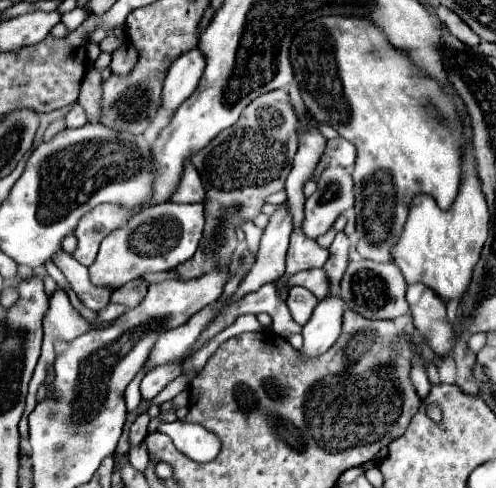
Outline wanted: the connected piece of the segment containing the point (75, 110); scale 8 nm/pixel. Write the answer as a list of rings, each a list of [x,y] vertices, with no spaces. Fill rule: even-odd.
[[[76,103],[74,107],[72,107],[72,111],[64,117],[64,121],[66,121],[66,127],[68,129],[74,129],[74,127],[82,127],[82,125],[86,125],[88,123],[88,119],[86,119],[86,113],[84,113],[84,109]]]

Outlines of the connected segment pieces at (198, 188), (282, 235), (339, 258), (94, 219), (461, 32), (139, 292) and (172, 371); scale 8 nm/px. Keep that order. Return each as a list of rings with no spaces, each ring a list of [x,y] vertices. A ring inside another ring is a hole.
[[[186,165],[182,185],[178,185],[178,193],[174,193],[174,197],[170,197],[170,201],[204,203],[204,199],[206,199],[206,191],[204,191],[204,187],[200,183],[198,171],[194,169],[194,165]]]
[[[284,201],[284,203],[278,205],[274,215],[270,215],[270,221],[268,221],[268,225],[264,229],[264,235],[262,235],[262,243],[260,243],[260,251],[258,251],[258,261],[252,265],[250,273],[240,281],[238,291],[226,301],[226,305],[230,301],[236,301],[238,297],[244,297],[246,293],[252,293],[254,289],[262,287],[266,281],[278,281],[284,275],[284,259],[286,259],[286,249],[288,249],[288,241],[290,241],[292,229],[294,229],[294,223],[292,223],[290,207],[288,207],[288,201]]]
[[[344,231],[336,233],[336,239],[330,245],[330,259],[324,265],[324,271],[330,281],[328,295],[336,295],[340,291],[340,279],[348,267],[348,249],[350,249],[350,239],[346,237],[346,233]]]
[[[98,205],[90,213],[82,217],[78,223],[74,235],[78,239],[78,247],[72,253],[74,259],[78,259],[82,265],[90,267],[98,255],[98,247],[106,235],[112,231],[124,227],[130,217],[136,215],[136,209],[128,209],[122,205]]]
[[[436,5],[434,7],[434,13],[444,21],[444,25],[448,27],[448,31],[458,37],[460,41],[466,41],[466,45],[478,45],[480,43],[480,37],[450,9],[446,9],[444,5]]]
[[[138,279],[138,281],[130,281],[124,285],[124,289],[120,291],[114,291],[112,293],[112,303],[124,303],[126,307],[134,307],[134,305],[140,305],[144,295],[148,291],[148,283],[144,279]]]
[[[182,361],[178,363],[168,363],[168,365],[160,365],[152,371],[146,373],[146,377],[142,379],[142,385],[140,385],[140,391],[142,391],[142,397],[144,399],[154,399],[170,381],[174,381],[178,375],[182,375]]]

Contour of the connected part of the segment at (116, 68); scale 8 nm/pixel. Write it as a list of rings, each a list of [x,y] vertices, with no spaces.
[[[124,45],[122,49],[118,49],[118,51],[112,53],[110,69],[112,69],[112,73],[126,75],[136,65],[136,61],[138,61],[138,51],[132,49],[132,45]]]

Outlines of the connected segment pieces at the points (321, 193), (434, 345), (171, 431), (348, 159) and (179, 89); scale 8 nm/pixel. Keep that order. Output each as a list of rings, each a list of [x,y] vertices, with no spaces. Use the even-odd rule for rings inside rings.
[[[330,165],[318,179],[318,189],[306,199],[302,233],[308,239],[324,235],[340,213],[354,205],[352,177],[340,165]]]
[[[424,283],[408,285],[406,301],[410,305],[410,315],[414,319],[414,327],[422,333],[430,349],[446,357],[452,353],[452,325],[446,317],[444,301],[428,289]]]
[[[188,421],[162,423],[158,431],[166,433],[172,439],[172,443],[194,461],[212,461],[222,447],[220,437],[210,433],[198,423],[188,423]]]
[[[336,137],[334,139],[334,151],[331,153],[334,161],[344,167],[352,167],[354,159],[356,159],[356,151],[354,145],[350,145],[346,139]]]
[[[198,47],[182,53],[172,63],[164,81],[164,93],[162,93],[164,111],[174,113],[174,109],[178,109],[178,105],[194,93],[204,73],[204,67],[206,67],[206,59]]]

